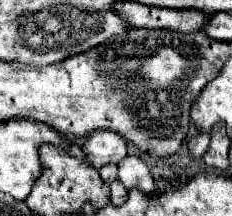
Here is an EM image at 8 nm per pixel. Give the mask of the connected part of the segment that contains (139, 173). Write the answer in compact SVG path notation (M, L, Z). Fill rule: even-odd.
M137 155L123 157L123 161L119 163L119 181L125 185L125 189L139 187L139 189L143 189L143 193L153 193L155 191L151 169Z

